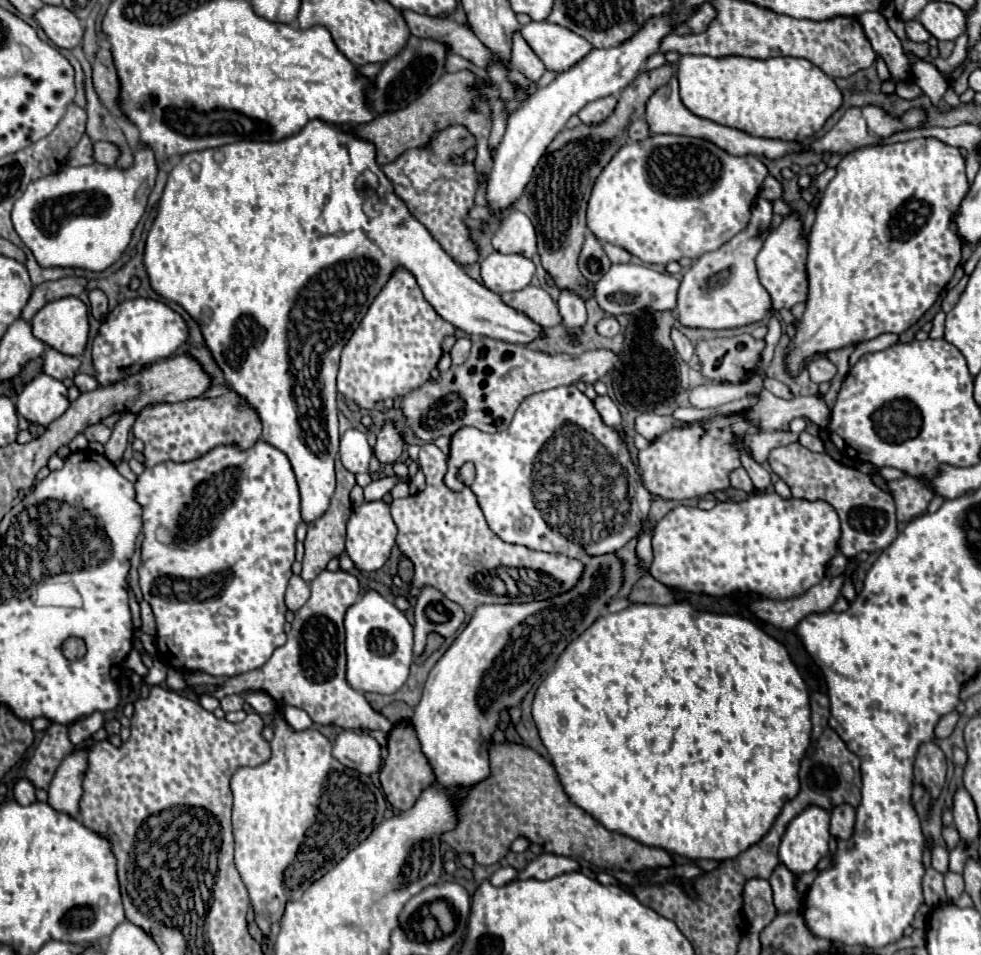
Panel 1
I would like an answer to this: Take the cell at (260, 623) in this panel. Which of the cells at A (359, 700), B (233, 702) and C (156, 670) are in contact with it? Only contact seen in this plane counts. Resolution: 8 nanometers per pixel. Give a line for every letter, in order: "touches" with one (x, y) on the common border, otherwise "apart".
A: touches (264, 662)
B: apart
C: touches (162, 661)

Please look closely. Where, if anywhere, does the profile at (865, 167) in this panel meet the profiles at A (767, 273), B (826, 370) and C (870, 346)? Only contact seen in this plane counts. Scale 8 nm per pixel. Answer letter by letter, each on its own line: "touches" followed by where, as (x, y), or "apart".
A: touches (805, 269)
B: touches (813, 359)
C: touches (878, 336)

